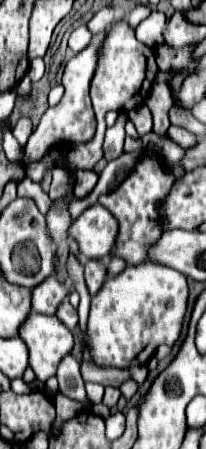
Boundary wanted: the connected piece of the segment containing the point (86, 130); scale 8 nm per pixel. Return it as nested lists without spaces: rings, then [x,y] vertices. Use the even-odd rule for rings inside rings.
[[[103,35],[93,37],[91,45],[87,45],[81,53],[73,55],[63,71],[63,87],[65,87],[65,95],[61,99],[61,103],[57,107],[49,107],[47,113],[43,115],[41,123],[37,125],[37,129],[31,133],[27,145],[25,145],[25,163],[33,163],[37,159],[41,159],[45,155],[45,151],[59,143],[59,141],[89,141],[95,133],[95,115],[93,115],[93,107],[89,101],[89,83],[93,79],[95,73],[95,63],[99,61],[99,43],[103,43]]]

